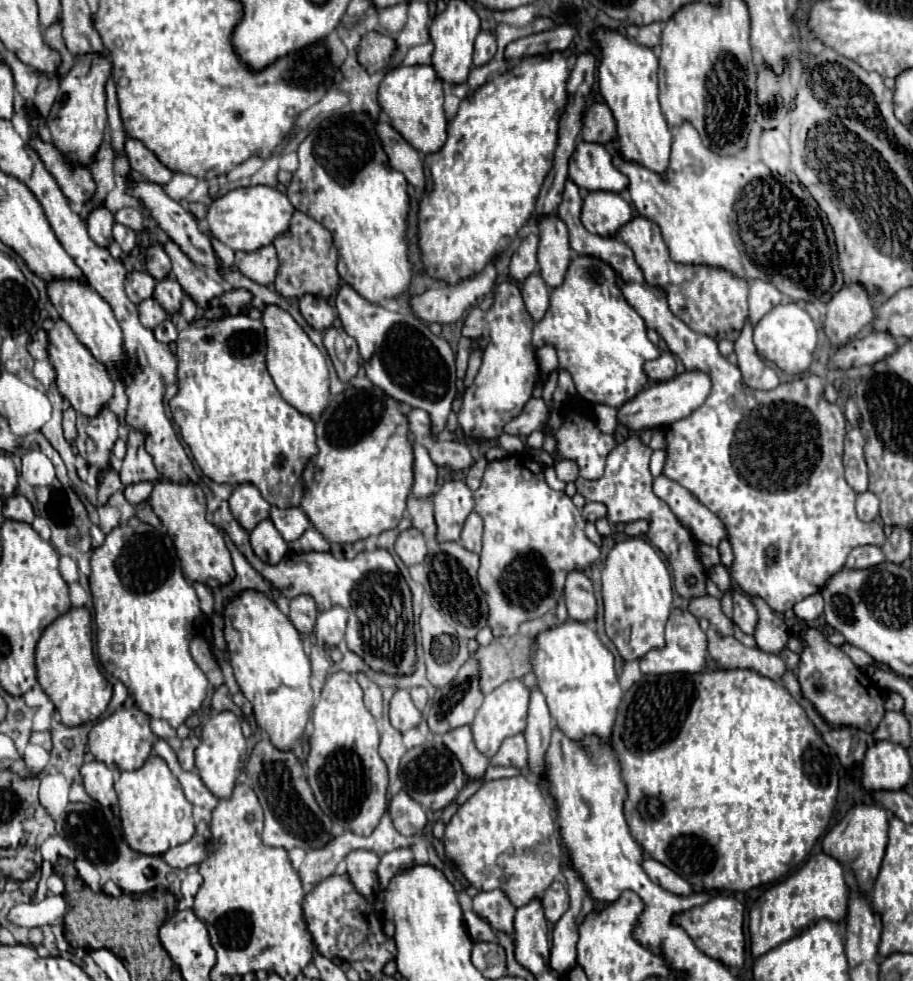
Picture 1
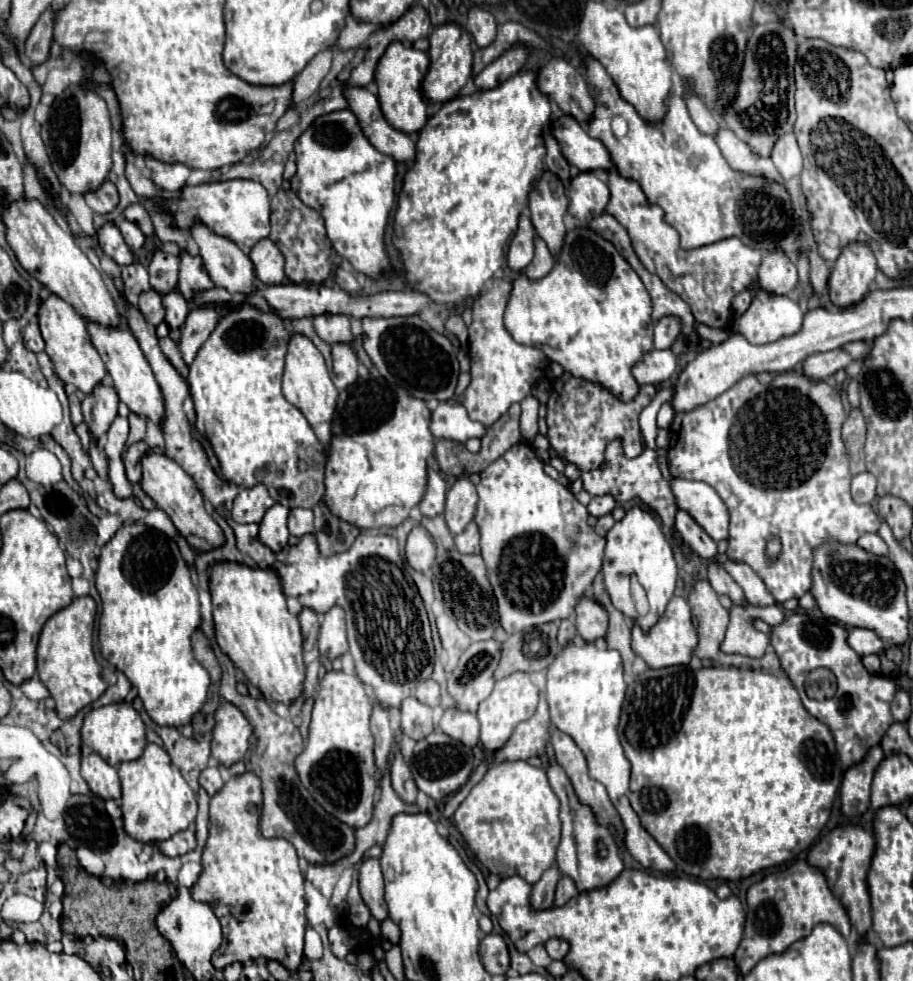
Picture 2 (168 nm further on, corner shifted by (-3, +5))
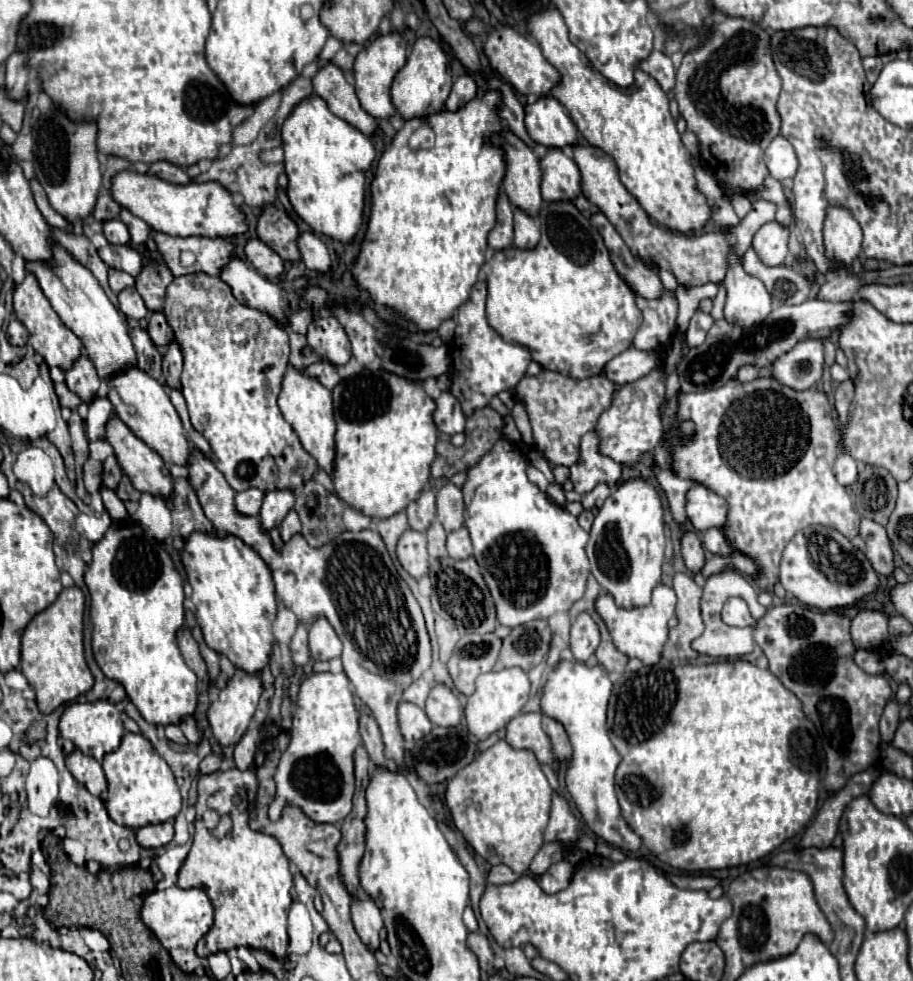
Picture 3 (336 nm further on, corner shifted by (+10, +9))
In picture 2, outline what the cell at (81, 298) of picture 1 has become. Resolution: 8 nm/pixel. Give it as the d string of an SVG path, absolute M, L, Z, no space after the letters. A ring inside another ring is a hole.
M86 321L86 325L88 325L88 333L92 337L92 343L98 349L98 353L100 353L104 365L106 365L108 375L112 377L118 399L132 413L136 413L138 417L146 417L156 427L160 427L160 423L164 421L164 415L166 415L164 397L162 397L158 381L154 379L152 367L150 367L148 359L144 357L138 341L130 333L130 329L124 329L124 327L100 327L98 323L88 323L88 321Z

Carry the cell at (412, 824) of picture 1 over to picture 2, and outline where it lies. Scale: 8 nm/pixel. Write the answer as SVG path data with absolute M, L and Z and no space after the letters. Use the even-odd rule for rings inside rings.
M396 751L394 753L394 759L390 763L390 777L392 777L392 787L394 791L408 803L414 803L416 801L416 793L418 793L418 787L412 779L412 773L410 773L410 767L408 763L404 761L402 753Z

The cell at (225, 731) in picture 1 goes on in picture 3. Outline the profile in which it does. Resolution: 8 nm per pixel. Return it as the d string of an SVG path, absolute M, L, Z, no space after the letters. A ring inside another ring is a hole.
M237 671L231 681L227 683L225 689L221 689L219 697L209 705L207 709L207 719L209 719L209 725L211 725L211 731L213 731L213 737L215 741L221 745L221 747L227 747L227 745L235 745L243 733L247 731L251 719L253 719L253 713L257 709L257 701L261 697L261 679L259 679L259 673L245 673L245 671Z

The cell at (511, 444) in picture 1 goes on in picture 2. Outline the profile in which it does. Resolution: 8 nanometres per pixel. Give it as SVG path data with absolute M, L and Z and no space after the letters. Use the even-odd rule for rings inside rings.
M444 401L432 411L432 435L438 439L452 439L466 443L472 437L482 437L486 427L482 423L470 421L466 409L460 403Z

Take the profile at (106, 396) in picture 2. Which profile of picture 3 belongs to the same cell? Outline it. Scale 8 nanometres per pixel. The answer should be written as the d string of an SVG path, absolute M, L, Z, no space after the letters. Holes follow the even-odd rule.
M81 355L65 373L65 383L77 397L81 397L83 403L91 403L99 395L101 387L101 379L95 371L95 365L85 355Z

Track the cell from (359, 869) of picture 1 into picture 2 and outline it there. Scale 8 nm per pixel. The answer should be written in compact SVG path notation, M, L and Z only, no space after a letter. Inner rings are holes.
M364 859L360 867L360 895L376 921L388 917L388 907L384 901L384 881L378 859Z

